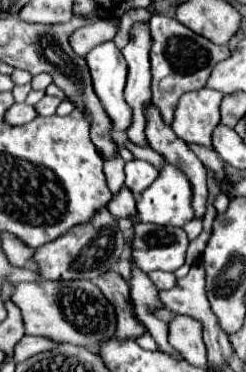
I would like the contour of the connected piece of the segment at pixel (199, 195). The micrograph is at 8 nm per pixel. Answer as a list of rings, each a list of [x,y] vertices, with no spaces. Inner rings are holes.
[[[148,103],[144,107],[144,117],[146,117],[146,139],[150,147],[162,153],[172,165],[178,165],[186,173],[194,191],[192,199],[194,213],[196,217],[202,217],[206,213],[206,199],[208,199],[206,169],[202,161],[194,155],[188,143],[176,137],[176,133],[162,121],[162,115],[154,103]]]

